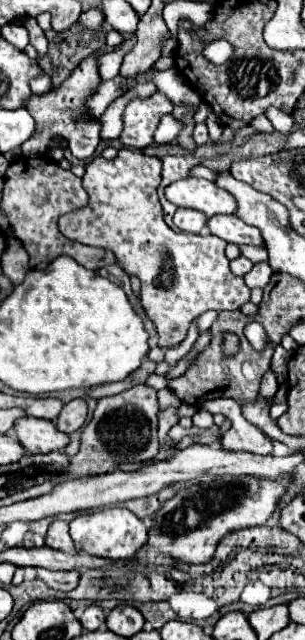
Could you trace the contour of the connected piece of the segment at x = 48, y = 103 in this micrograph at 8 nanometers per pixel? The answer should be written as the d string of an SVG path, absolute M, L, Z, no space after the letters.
M98 54L88 56L82 62L82 66L78 66L62 86L58 86L52 92L46 92L42 96L28 98L26 108L32 114L32 118L36 120L37 129L34 135L21 146L22 154L25 157L42 156L47 151L50 140L56 134L64 136L70 142L70 148L74 150L74 156L78 160L90 158L94 154L94 150L100 142L102 122L100 122L100 118L96 118L98 122L80 122L80 118L76 118L76 114L80 114L80 106L84 106L84 98L88 98L88 94L92 94L92 90L96 90L96 86L100 86L100 82L102 82L102 78L98 74L98 60L100 60Z

